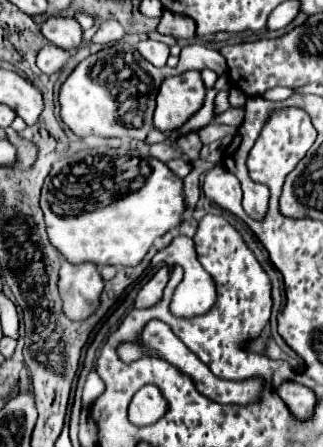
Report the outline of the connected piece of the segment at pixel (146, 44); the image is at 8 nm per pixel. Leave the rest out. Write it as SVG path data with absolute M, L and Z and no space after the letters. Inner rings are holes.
M143 39L139 45L137 45L137 51L149 61L153 63L155 67L165 67L167 59L169 59L169 47L165 43L159 43L159 41L153 41L153 39Z

